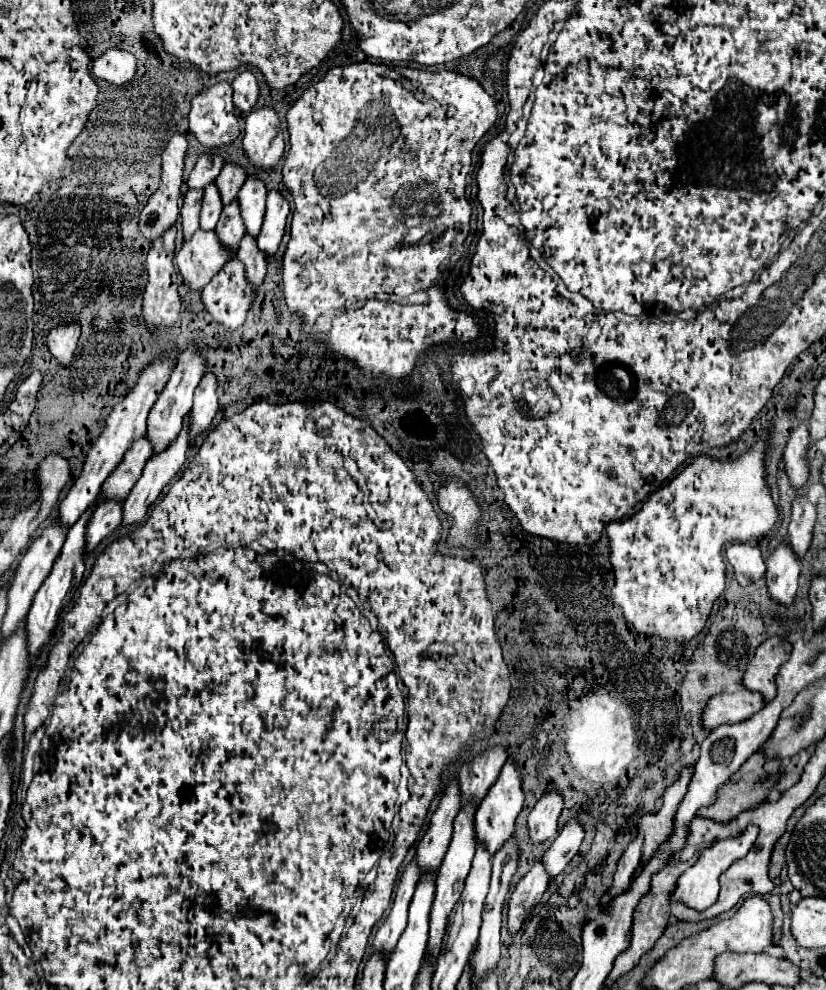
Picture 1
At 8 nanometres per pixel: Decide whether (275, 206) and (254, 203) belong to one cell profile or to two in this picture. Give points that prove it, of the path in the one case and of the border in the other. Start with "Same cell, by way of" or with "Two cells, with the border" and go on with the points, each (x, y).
Two cells, with the border (256, 241), (258, 239), (260, 230), (262, 229), (262, 224), (265, 216), (266, 198), (269, 192)

